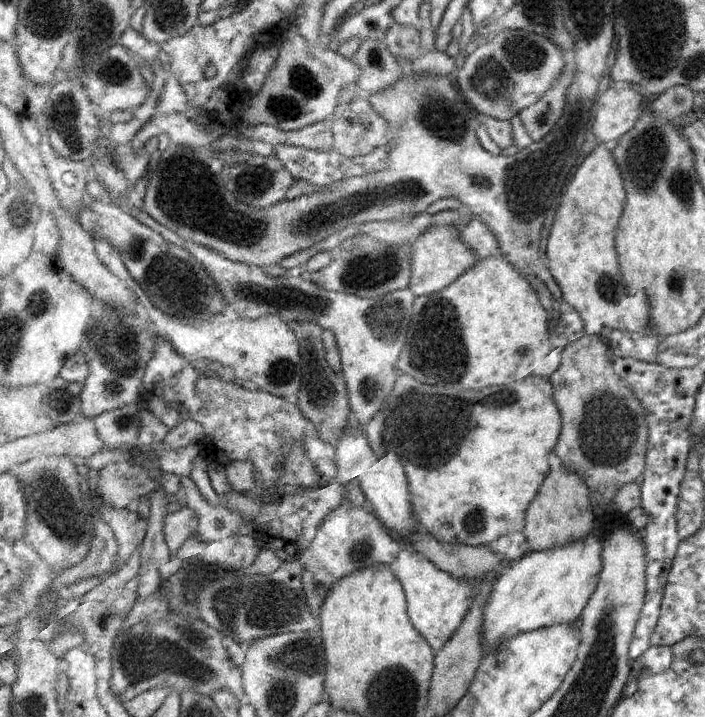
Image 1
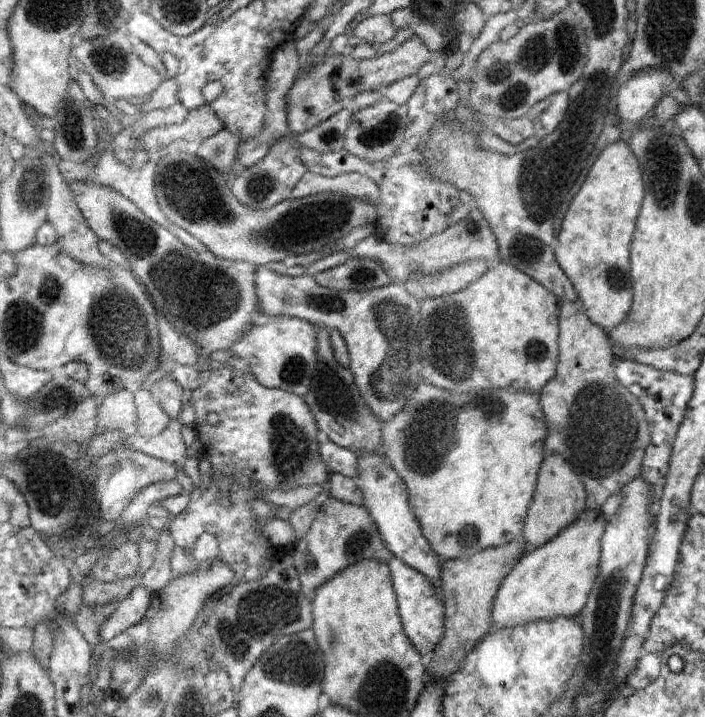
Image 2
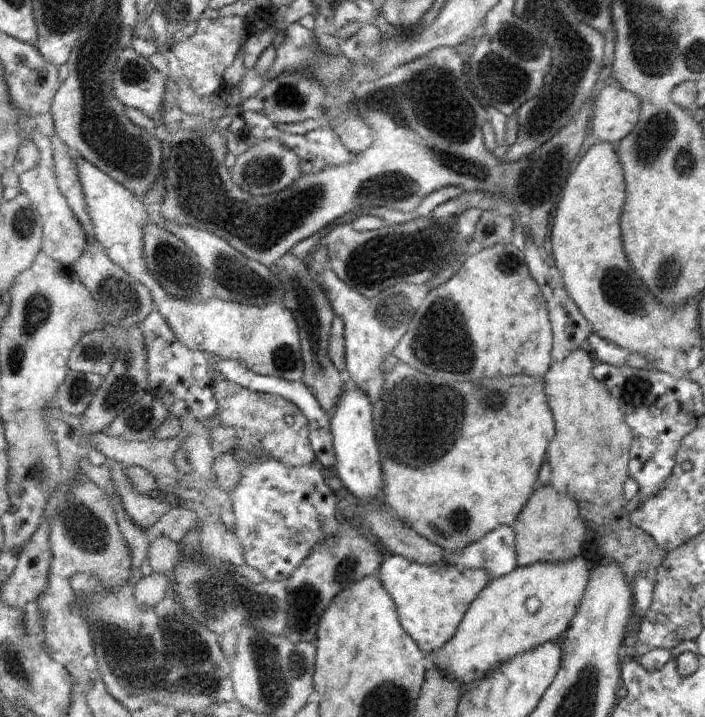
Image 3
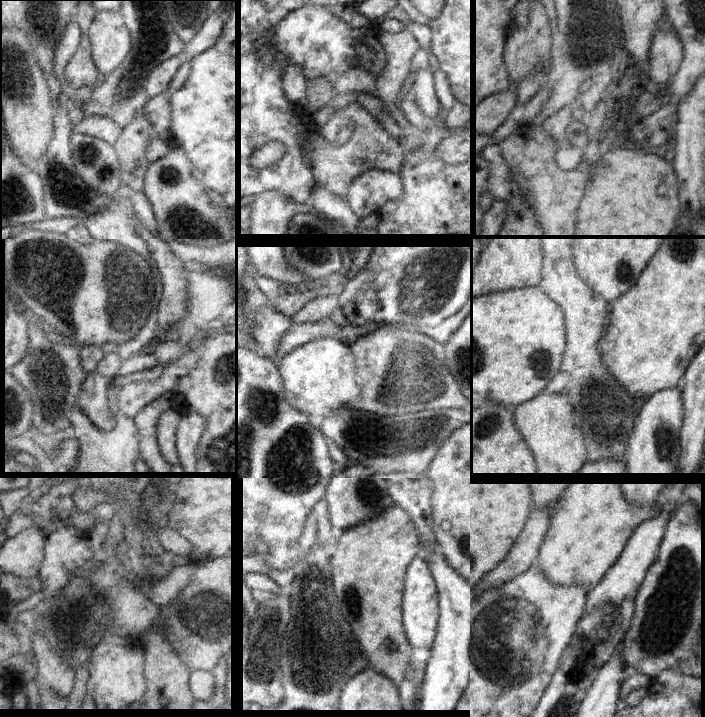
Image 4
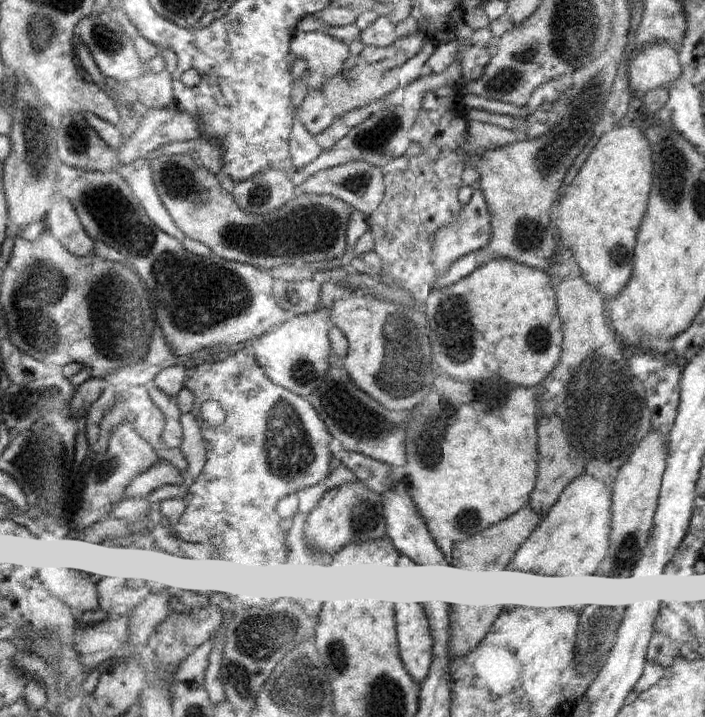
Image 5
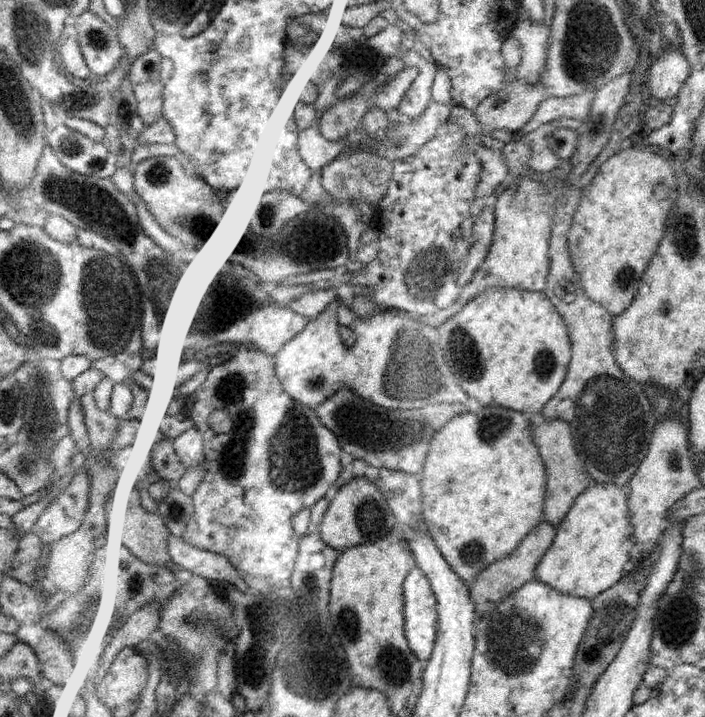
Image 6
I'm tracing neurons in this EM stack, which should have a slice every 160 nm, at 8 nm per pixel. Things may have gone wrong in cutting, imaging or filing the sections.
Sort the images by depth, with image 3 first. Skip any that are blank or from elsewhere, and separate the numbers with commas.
3, 1, 2, 5, 6, 4

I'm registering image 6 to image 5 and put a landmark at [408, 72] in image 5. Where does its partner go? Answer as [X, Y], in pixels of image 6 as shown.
[413, 92]

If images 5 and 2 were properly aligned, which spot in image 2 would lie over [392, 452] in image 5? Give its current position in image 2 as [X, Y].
[391, 457]

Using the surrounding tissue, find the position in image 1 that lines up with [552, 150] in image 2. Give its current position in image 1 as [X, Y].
[544, 155]

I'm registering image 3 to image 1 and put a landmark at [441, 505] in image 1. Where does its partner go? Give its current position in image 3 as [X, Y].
[433, 510]

